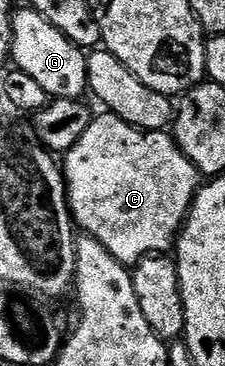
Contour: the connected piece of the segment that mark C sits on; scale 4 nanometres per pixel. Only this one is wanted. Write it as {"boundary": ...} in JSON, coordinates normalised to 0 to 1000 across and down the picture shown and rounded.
{"boundary":[[[453,306],[440,322],[436,314],[404,320],[373,372],[356,372],[356,383],[338,383],[320,407],[289,413],[284,432],[293,432],[293,454],[284,443],[293,546],[311,555],[311,593],[329,598],[351,631],[444,656],[444,667],[462,667],[462,678],[480,678],[480,689],[498,689],[498,699],[516,699],[516,710],[564,732],[591,730],[636,705],[720,699],[778,680],[791,642],[809,637],[813,615],[844,590],[844,566],[862,560],[862,541],[889,516],[889,495],[880,497],[889,467],[876,454],[844,445],[836,426],[796,404],[751,363],[711,355],[631,355],[618,344],[591,344],[533,328],[498,309]]]}

